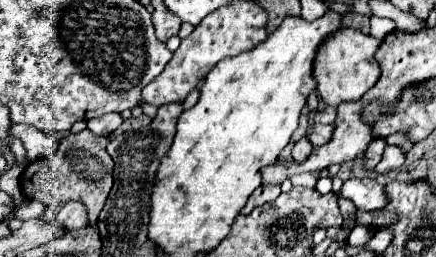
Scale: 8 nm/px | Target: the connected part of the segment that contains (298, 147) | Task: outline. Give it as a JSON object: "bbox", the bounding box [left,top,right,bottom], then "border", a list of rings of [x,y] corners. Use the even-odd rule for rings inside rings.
{"bbox":[292,137,312,161],"border":[[[302,137],[300,141],[294,143],[294,147],[292,147],[292,157],[294,157],[296,161],[304,161],[304,159],[310,155],[310,151],[312,151],[310,141],[306,141],[306,137]]]}

